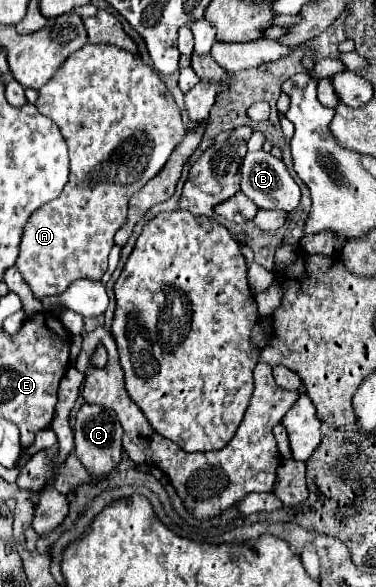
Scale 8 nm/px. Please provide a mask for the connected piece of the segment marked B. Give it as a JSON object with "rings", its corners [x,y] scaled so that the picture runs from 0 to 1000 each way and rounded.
{"rings":[[[686,257],[686,261],[654,261],[644,274],[644,329],[660,332],[691,356],[750,356],[750,359],[787,359],[798,349],[798,319],[771,302],[761,281],[750,271],[723,267],[718,261]]]}

